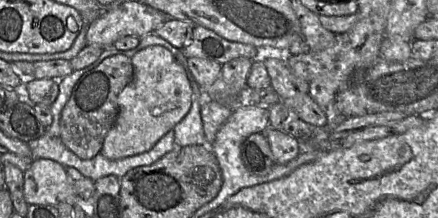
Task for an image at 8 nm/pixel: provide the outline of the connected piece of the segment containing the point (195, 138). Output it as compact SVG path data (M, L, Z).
M192 87L193 98L186 116L174 126L175 146L207 145L200 112L202 88Z

